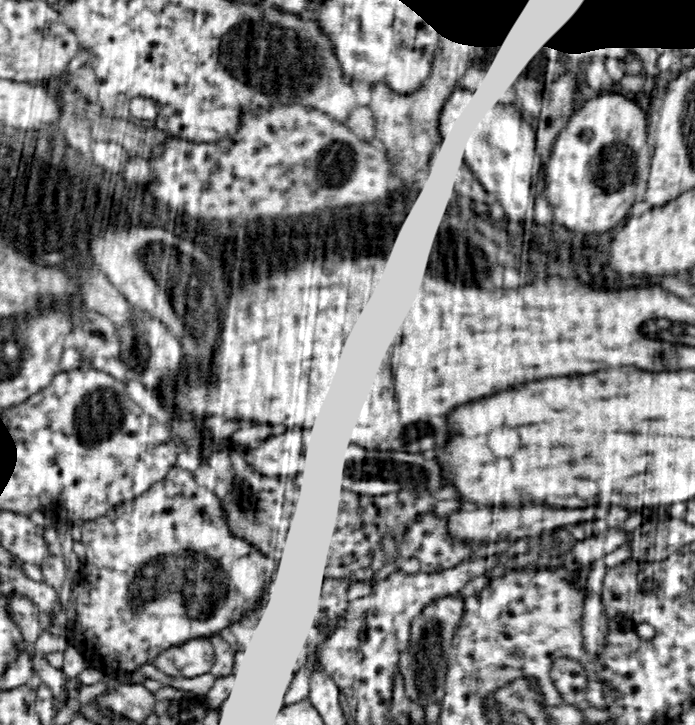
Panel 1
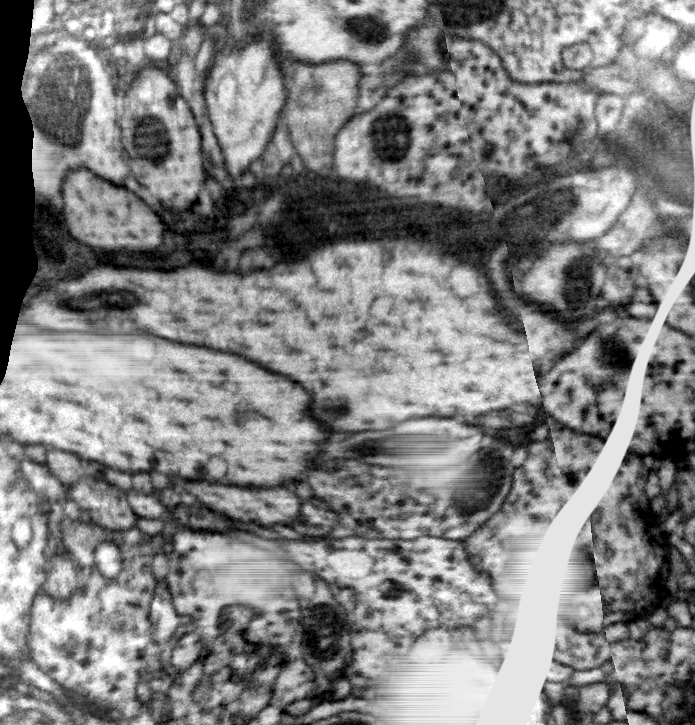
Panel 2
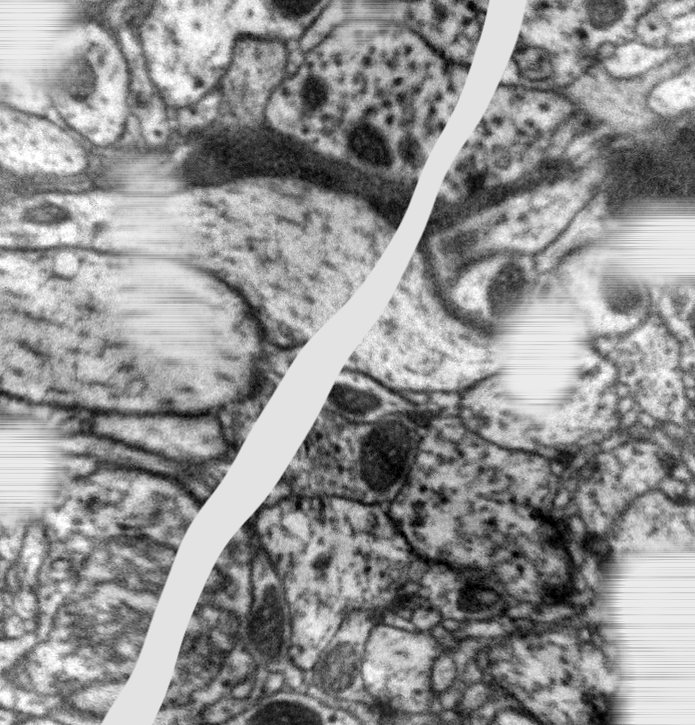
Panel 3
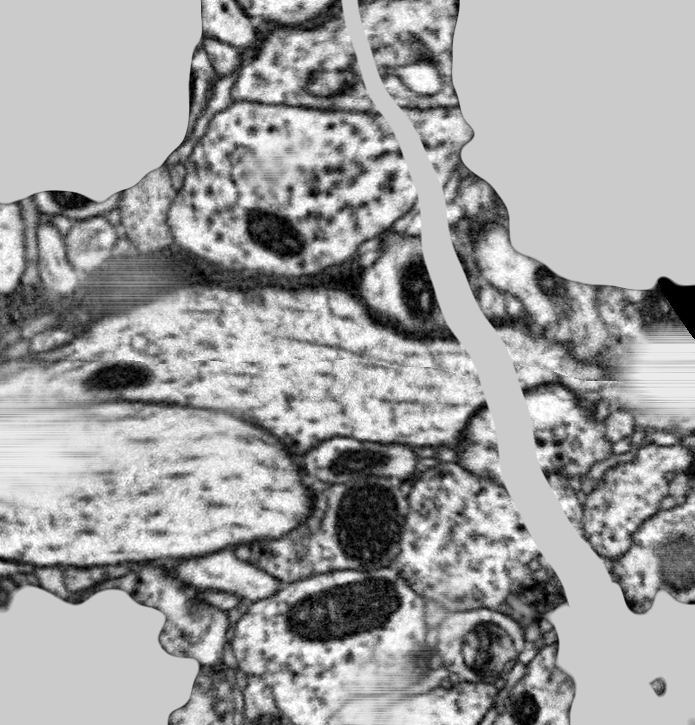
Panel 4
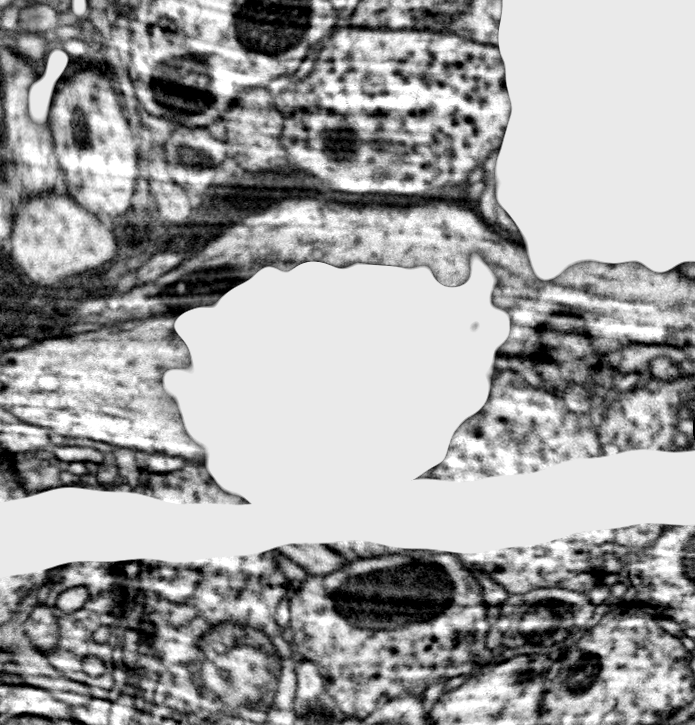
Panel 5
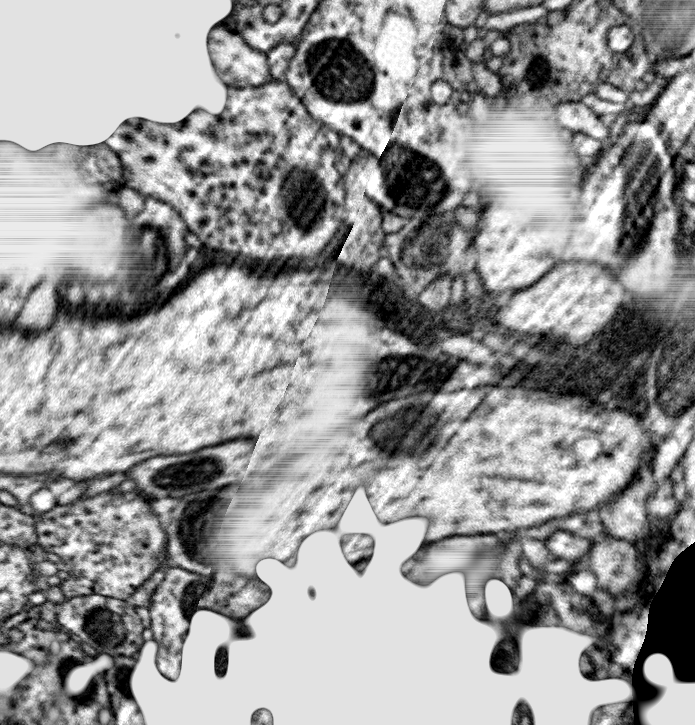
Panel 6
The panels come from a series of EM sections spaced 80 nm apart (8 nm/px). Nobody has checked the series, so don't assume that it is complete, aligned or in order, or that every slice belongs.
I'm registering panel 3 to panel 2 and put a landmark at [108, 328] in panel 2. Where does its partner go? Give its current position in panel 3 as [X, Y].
[31, 241]

